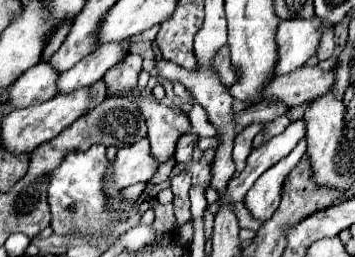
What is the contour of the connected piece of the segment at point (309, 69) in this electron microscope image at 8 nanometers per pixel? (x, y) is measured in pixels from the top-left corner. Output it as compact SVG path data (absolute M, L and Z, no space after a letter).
M300 66L288 74L280 74L274 78L266 90L266 100L274 98L286 106L298 106L302 102L310 102L314 98L324 96L334 86L334 72L324 72L318 66Z

